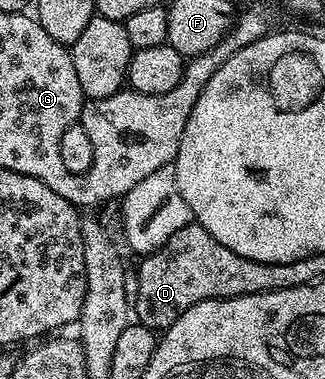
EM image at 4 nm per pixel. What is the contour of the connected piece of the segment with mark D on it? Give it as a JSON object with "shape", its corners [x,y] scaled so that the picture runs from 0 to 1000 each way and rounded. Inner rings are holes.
{"shape":[[[569,588],[560,591],[551,609],[538,609],[538,620],[526,620],[526,631],[514,631],[514,641],[502,641],[502,652],[486,657],[468,673],[446,673],[431,681],[434,702],[422,710],[422,763],[415,752],[415,836],[431,855],[452,860],[465,871],[505,873],[538,852],[538,842],[551,842],[551,831],[563,831],[563,821],[575,821],[600,799],[615,794],[658,794],[677,784],[745,784],[748,778],[797,778],[800,773],[831,773],[834,768],[871,768],[865,757],[865,704],[871,694],[797,694],[785,683],[760,683],[748,673],[723,673],[723,662],[711,662],[711,652],[686,652],[686,641],[674,641],[674,631],[662,631],[662,620],[649,620],[612,591]]]}

